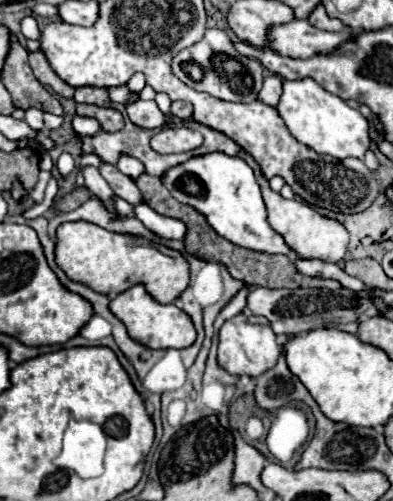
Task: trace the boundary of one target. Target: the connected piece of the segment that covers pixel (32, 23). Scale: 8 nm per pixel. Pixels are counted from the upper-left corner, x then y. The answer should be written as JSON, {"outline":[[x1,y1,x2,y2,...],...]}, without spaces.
{"outline":[[26,16,22,20,22,34,28,40,40,40,40,30,38,30,38,24,36,24,36,18,34,16]]}

